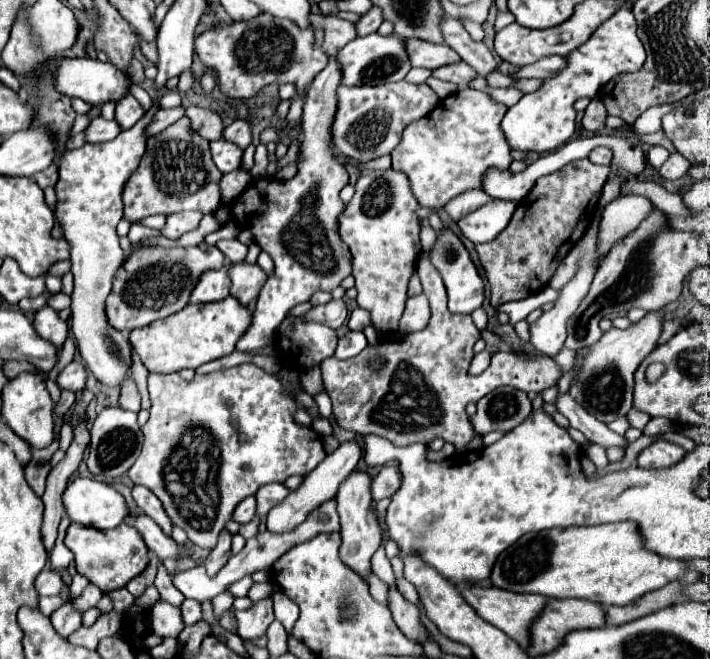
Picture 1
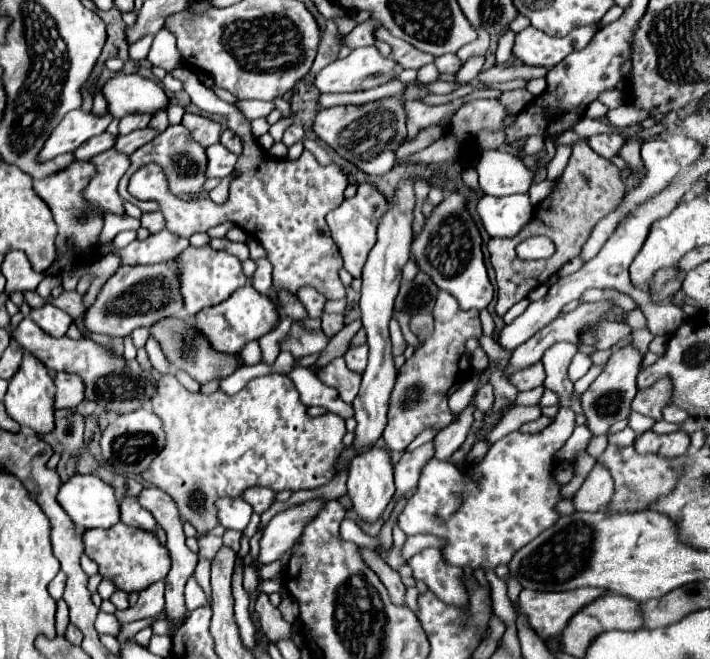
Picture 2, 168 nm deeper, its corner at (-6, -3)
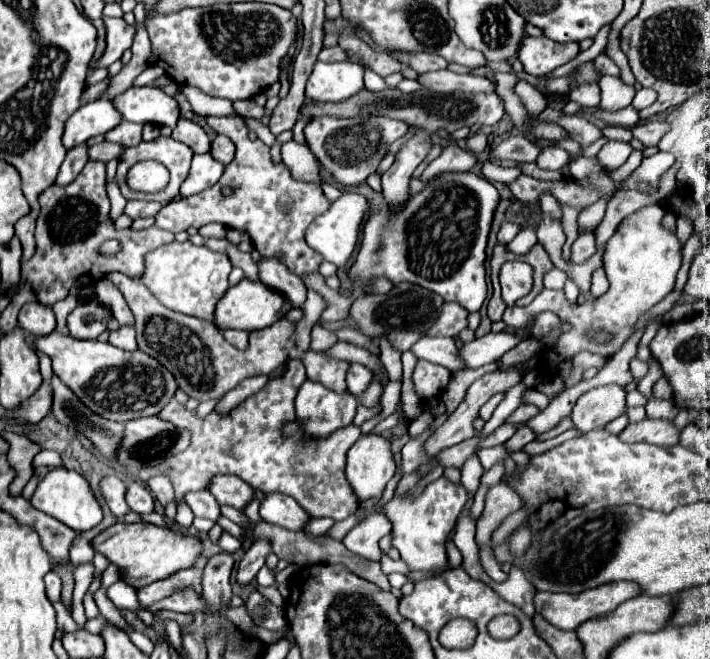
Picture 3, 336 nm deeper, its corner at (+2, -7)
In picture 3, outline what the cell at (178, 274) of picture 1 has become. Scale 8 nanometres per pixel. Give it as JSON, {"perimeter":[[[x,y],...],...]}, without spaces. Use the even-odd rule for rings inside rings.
{"perimeter":[[[80,302],[68,316],[68,332],[80,340],[98,338],[106,330],[106,318],[106,308],[94,302]]]}

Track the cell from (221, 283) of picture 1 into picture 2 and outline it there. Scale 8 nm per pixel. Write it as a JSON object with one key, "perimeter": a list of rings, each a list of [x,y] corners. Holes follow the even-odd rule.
{"perimeter":[[[210,246],[204,248],[186,248],[176,260],[180,260],[180,282],[182,282],[182,296],[184,296],[184,308],[188,316],[194,316],[202,308],[216,306],[224,300],[228,300],[238,288],[246,284],[246,276],[242,272],[242,264],[238,258],[224,250],[214,250]]]}

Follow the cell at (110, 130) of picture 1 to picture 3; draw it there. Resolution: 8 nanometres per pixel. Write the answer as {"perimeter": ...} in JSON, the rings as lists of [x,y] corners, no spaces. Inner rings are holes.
{"perimeter":[[[80,144],[80,146],[68,150],[68,154],[66,154],[62,166],[60,166],[60,172],[58,172],[56,180],[54,180],[56,186],[68,186],[80,174],[80,170],[84,168],[84,164],[88,162],[86,150],[88,150],[86,144]]]}

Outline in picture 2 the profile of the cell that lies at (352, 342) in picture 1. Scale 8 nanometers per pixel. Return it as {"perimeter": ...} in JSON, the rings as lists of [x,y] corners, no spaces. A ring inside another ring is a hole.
{"perimeter":[[[366,344],[352,346],[352,348],[344,354],[344,360],[346,360],[346,364],[348,364],[350,370],[362,374],[364,368],[366,368],[366,362],[368,362],[368,346],[366,346]]]}

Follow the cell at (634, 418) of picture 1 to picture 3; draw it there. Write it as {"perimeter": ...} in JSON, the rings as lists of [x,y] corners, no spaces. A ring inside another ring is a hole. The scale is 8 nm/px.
{"perimeter":[[[664,376],[654,384],[654,394],[662,400],[672,400],[672,388],[670,388],[668,380],[664,380]]]}

